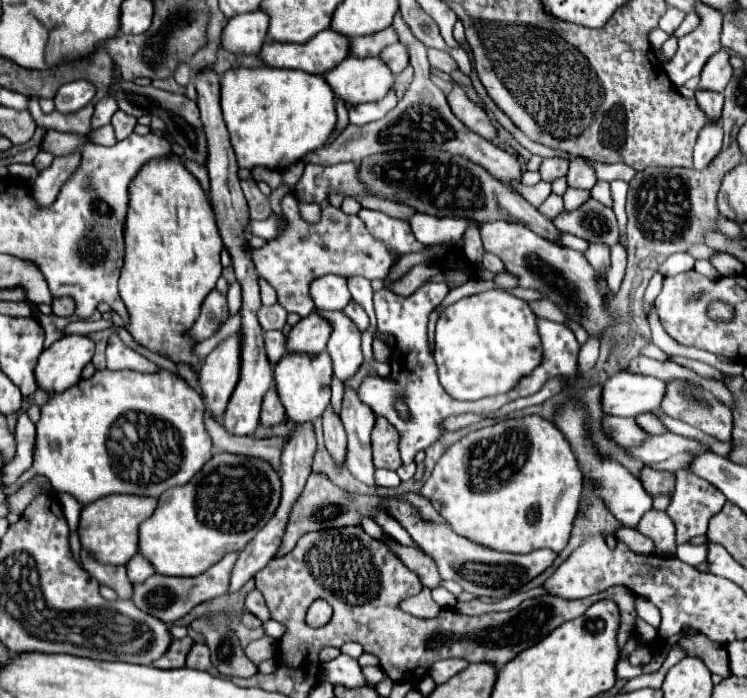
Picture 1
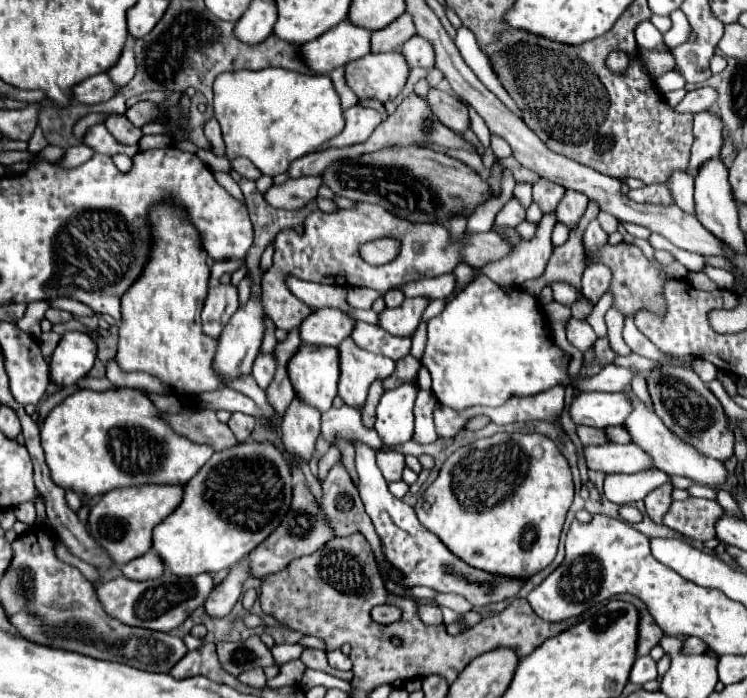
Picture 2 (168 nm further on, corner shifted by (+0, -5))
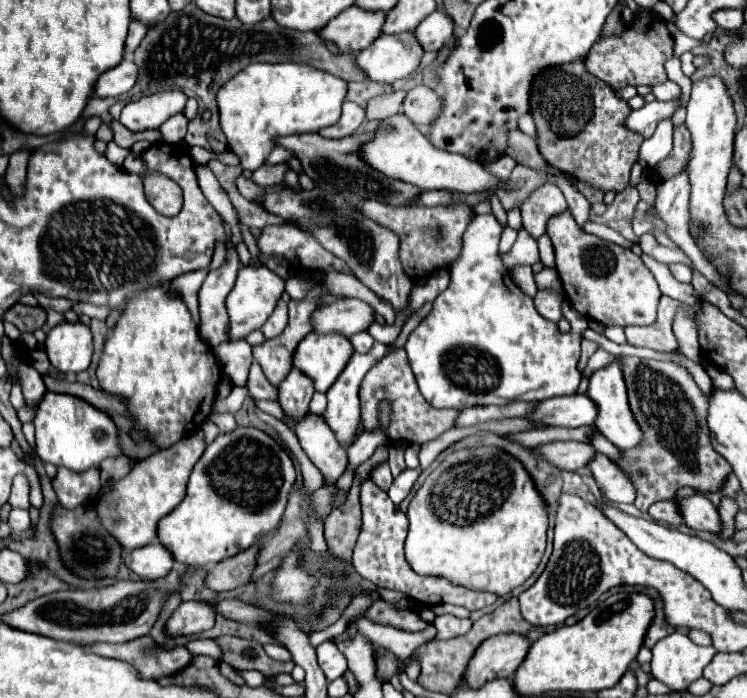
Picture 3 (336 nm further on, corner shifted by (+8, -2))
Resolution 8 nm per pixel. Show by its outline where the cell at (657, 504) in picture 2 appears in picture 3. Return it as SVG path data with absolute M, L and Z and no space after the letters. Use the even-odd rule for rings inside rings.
M623 358L621 360L631 410L635 412L635 420L643 428L647 436L647 444L643 448L635 448L635 452L623 452L623 458L617 462L621 468L631 472L631 480L635 480L637 500L635 506L641 512L647 512L651 504L659 500L671 500L675 490L681 486L691 486L701 492L717 490L727 474L731 474L731 466L719 452L715 452L707 428L707 396L695 384L685 368L673 362L645 360L645 358Z

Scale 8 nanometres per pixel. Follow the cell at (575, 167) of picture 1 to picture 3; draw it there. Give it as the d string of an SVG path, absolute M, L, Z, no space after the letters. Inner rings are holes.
M569 210L547 222L547 234L555 246L555 268L563 280L565 296L583 316L599 320L605 326L649 326L655 322L661 290L641 256L583 232Z

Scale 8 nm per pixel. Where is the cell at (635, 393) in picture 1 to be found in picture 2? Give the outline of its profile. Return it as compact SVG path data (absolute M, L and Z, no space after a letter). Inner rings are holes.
M577 393L569 405L569 417L575 425L587 425L605 429L609 425L621 425L631 413L631 401L623 393Z

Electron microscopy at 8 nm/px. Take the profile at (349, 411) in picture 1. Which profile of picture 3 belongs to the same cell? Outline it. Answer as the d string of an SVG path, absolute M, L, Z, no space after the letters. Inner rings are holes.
M369 478L363 480L359 498L361 498L361 510L363 510L363 526L353 552L353 568L361 578L373 582L377 588L399 590L421 604L433 604L433 606L441 602L449 602L449 604L465 606L467 610L479 610L483 606L493 604L499 598L497 594L491 594L491 592L477 592L465 586L457 586L443 576L419 576L415 570L411 570L403 550L405 538L407 538L407 516L399 510L399 506L391 502L387 492L383 492Z

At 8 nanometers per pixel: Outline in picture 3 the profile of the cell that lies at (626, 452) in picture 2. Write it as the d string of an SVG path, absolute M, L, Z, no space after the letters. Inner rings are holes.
M551 442L537 448L537 452L561 470L579 470L589 466L597 450L587 442Z

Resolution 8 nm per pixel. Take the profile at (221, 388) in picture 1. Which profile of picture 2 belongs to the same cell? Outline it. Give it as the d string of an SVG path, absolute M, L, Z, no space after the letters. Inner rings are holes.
M249 297L249 301L245 305L241 305L237 309L237 313L225 325L225 329L219 337L219 347L217 347L217 355L215 355L215 363L213 363L215 371L223 377L223 383L225 383L225 379L251 373L251 365L259 353L263 333L265 333L265 321L263 319L265 319L265 311L263 311L261 299Z

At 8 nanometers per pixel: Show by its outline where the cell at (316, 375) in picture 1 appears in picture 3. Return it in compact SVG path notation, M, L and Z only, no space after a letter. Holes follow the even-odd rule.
M309 332L293 354L293 368L309 376L317 392L327 392L343 370L343 364L347 364L351 350L351 342L345 336Z

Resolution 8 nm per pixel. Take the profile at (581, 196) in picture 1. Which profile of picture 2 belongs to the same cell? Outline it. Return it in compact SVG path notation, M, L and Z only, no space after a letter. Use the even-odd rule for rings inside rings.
M557 223L555 229L553 229L553 239L551 239L553 245L559 247L559 245L563 245L567 239L569 239L569 229L567 229L563 223Z

